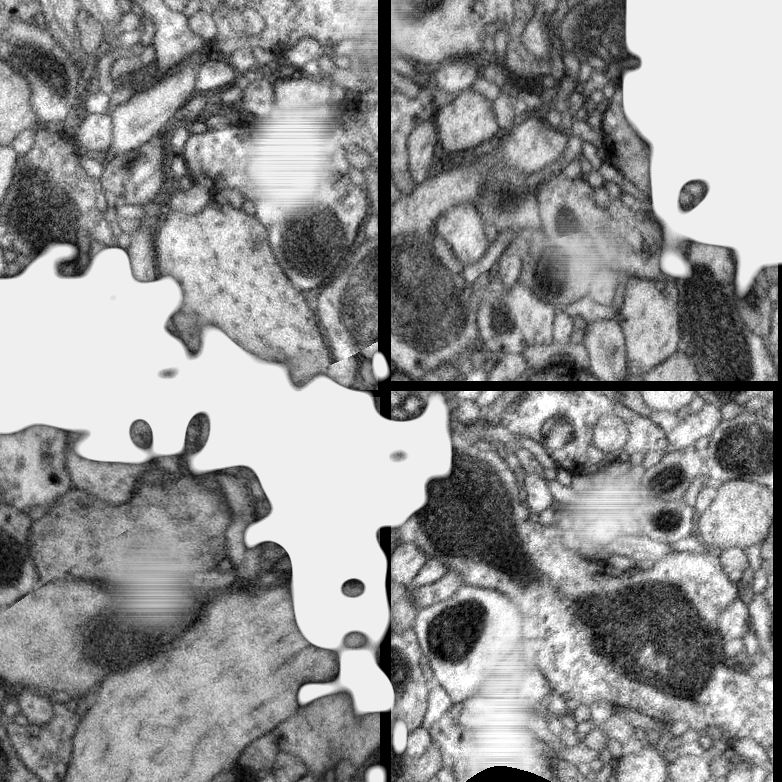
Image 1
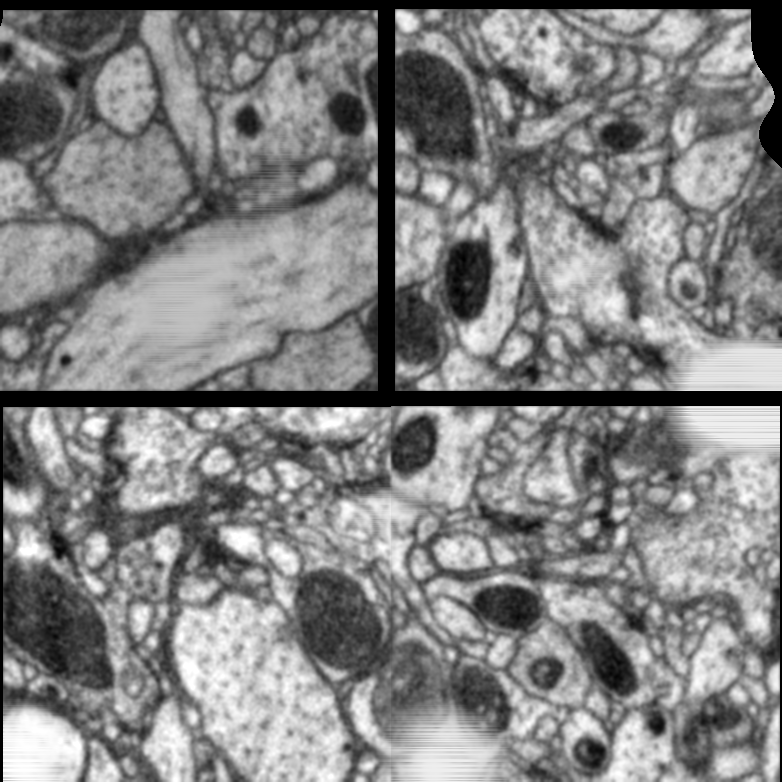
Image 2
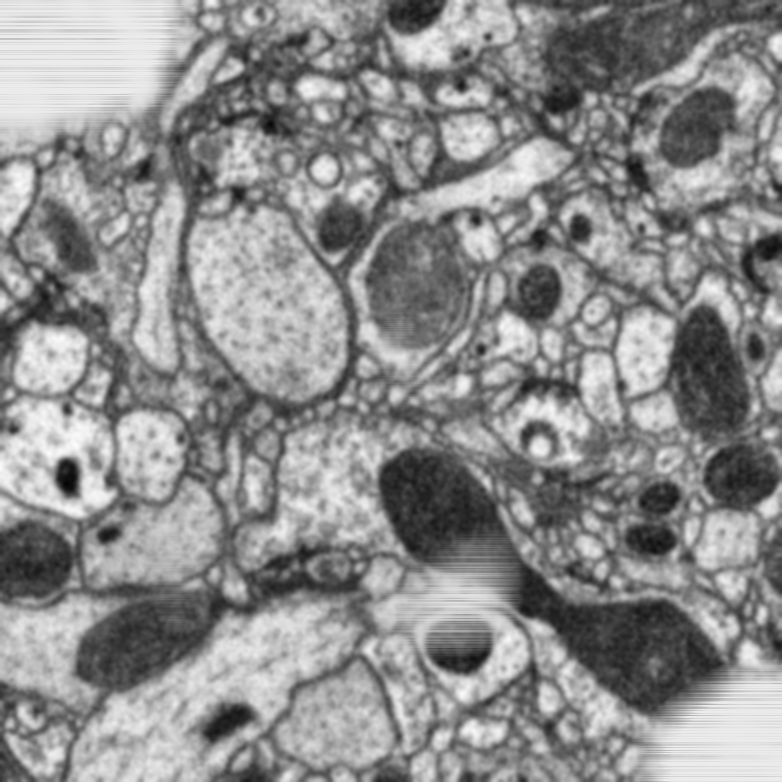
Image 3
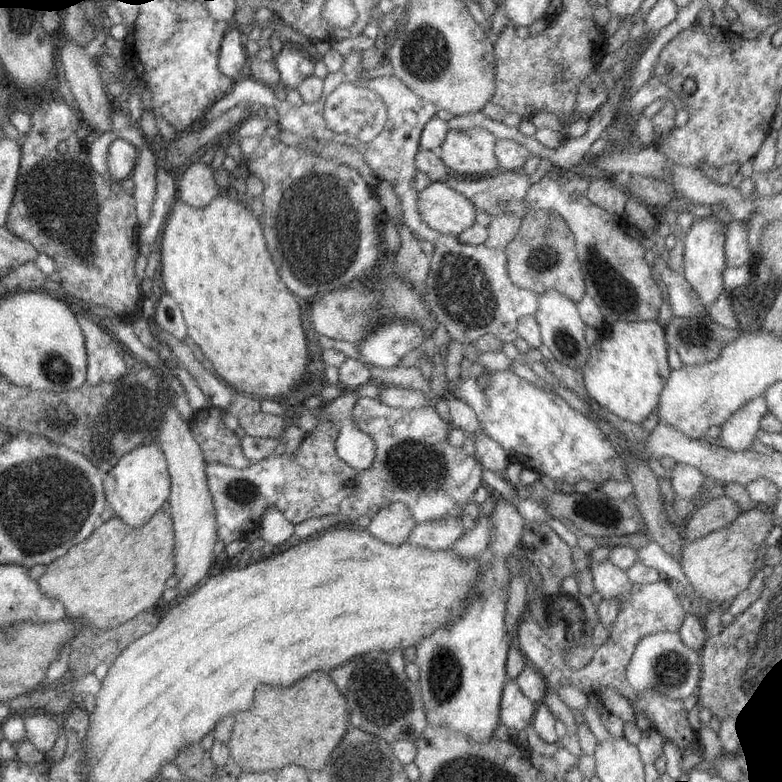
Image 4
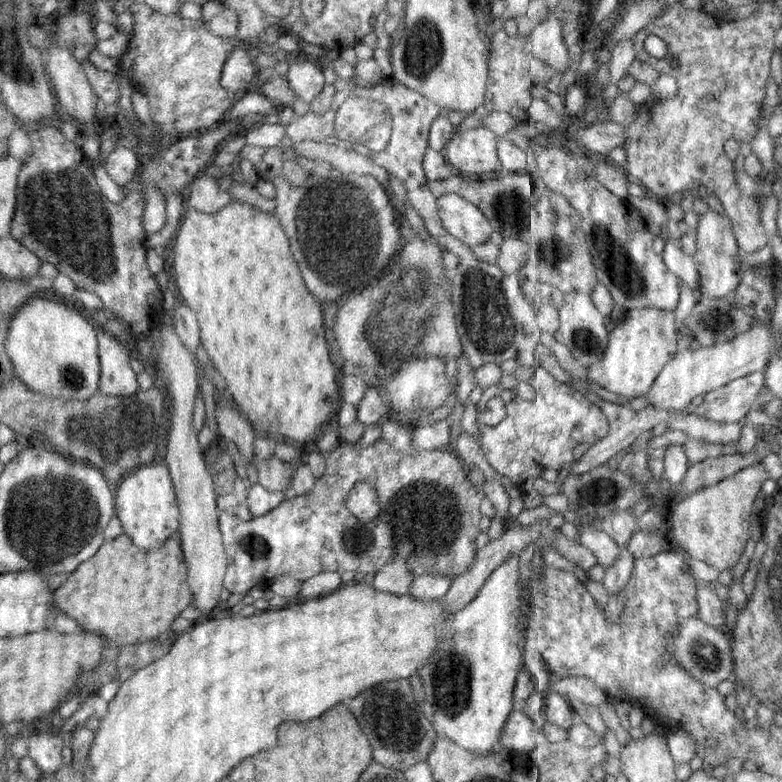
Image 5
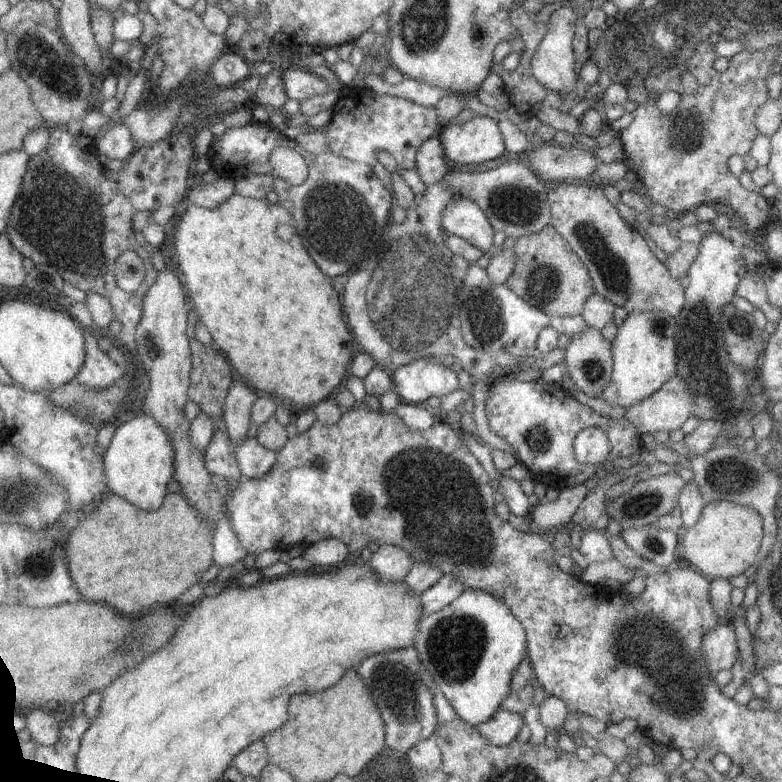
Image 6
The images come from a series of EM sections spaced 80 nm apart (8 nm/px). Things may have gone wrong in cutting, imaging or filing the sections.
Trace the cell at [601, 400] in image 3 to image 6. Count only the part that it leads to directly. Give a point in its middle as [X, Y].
[587, 357]

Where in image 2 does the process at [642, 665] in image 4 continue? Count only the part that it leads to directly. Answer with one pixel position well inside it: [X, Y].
[686, 280]

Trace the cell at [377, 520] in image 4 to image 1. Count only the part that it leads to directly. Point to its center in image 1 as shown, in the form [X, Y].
[405, 563]

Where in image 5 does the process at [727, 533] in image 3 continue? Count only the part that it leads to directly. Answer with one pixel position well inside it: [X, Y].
[713, 525]

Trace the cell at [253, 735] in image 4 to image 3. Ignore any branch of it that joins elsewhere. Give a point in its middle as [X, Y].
[343, 719]

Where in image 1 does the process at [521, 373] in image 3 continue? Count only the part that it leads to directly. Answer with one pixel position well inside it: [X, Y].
[511, 366]

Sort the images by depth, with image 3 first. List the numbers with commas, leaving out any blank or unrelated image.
3, 1, 6, 2, 5, 4

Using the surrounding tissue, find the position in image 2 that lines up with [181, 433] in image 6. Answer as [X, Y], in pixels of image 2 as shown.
[171, 53]

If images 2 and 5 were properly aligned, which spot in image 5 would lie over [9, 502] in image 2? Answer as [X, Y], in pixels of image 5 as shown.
[34, 120]

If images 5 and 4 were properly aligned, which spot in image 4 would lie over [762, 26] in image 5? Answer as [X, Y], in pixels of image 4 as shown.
[781, 48]

